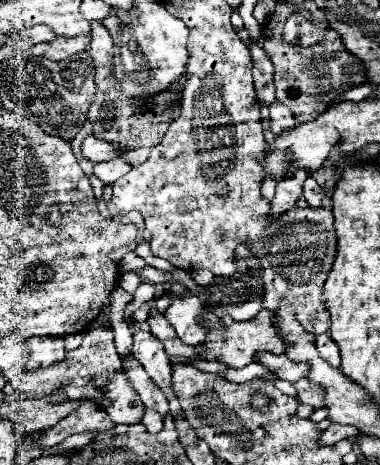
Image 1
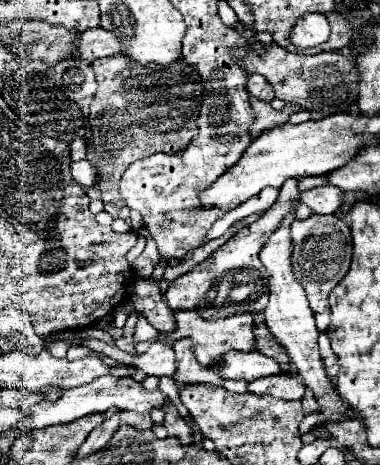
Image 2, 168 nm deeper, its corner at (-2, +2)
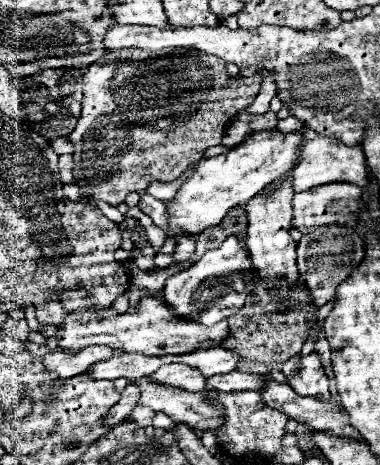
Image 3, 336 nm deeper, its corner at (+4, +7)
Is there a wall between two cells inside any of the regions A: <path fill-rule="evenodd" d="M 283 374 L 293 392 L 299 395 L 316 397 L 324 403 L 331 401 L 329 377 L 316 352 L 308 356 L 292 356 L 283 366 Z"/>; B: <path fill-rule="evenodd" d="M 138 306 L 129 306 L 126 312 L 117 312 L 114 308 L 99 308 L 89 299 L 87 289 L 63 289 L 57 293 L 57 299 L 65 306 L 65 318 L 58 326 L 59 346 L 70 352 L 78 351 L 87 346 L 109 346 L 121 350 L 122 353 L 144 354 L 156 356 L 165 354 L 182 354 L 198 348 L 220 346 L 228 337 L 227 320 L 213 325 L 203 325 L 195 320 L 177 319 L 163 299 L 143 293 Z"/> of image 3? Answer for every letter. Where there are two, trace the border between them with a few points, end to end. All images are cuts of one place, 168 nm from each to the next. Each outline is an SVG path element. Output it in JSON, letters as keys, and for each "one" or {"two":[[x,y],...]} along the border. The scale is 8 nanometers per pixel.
{"A":"one","B":"one"}

